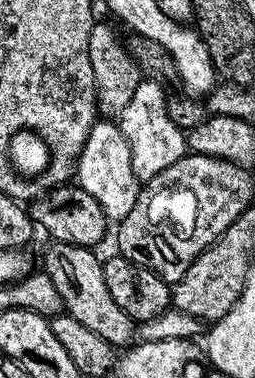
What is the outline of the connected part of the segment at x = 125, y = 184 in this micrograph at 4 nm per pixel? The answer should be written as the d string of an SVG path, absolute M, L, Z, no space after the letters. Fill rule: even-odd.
M95 122L93 129L88 133L88 141L84 141L84 149L78 158L76 183L84 190L97 194L100 209L104 209L107 220L120 221L128 217L128 213L132 213L132 205L136 205L138 200L140 180L132 169L130 146L117 122Z

